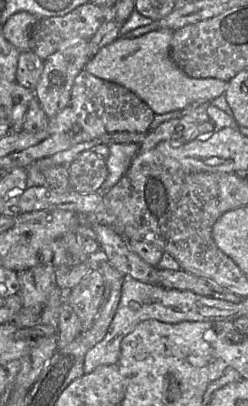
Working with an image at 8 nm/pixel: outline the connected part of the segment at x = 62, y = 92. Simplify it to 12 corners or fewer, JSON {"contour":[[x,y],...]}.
{"contour":[[74,38],[47,57],[34,92],[53,117],[91,58]]}

